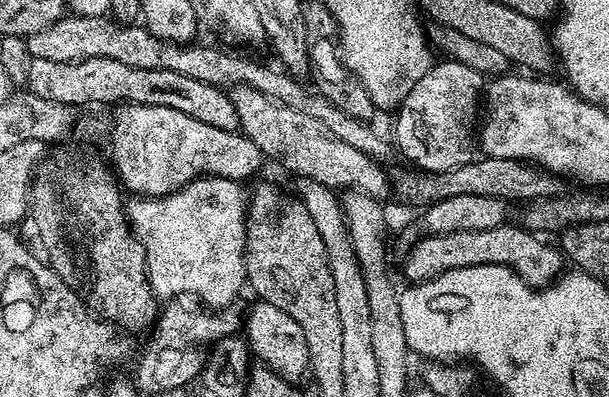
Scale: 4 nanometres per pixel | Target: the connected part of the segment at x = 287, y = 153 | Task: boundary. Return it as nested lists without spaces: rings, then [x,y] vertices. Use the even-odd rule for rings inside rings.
[[[241,85],[233,89],[231,96],[238,112],[240,130],[258,144],[265,159],[274,158],[288,170],[304,170],[300,172],[323,186],[353,188],[379,200],[386,199],[388,190],[390,194],[390,178],[384,175],[380,167],[383,165],[358,152],[358,148],[350,148],[346,140],[338,140],[338,136],[334,136],[326,124],[314,120],[314,116],[306,116],[306,112],[298,112],[284,101],[276,101],[250,86]]]

